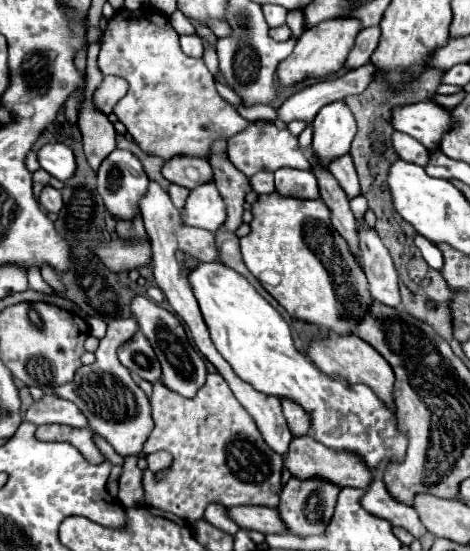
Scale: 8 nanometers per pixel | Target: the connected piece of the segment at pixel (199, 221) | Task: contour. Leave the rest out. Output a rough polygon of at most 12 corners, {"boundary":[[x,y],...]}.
{"boundary":[[213,181],[191,189],[183,225],[221,229],[227,211]]}

